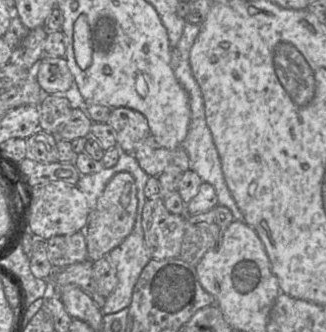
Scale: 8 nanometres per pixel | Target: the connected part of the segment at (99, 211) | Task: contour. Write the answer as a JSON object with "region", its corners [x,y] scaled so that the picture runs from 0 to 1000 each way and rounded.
{"region":[[[353,524],[304,593],[261,696],[270,783],[298,786],[325,774],[337,756],[365,741],[405,699],[423,648],[423,593],[414,545],[402,524]]]}

